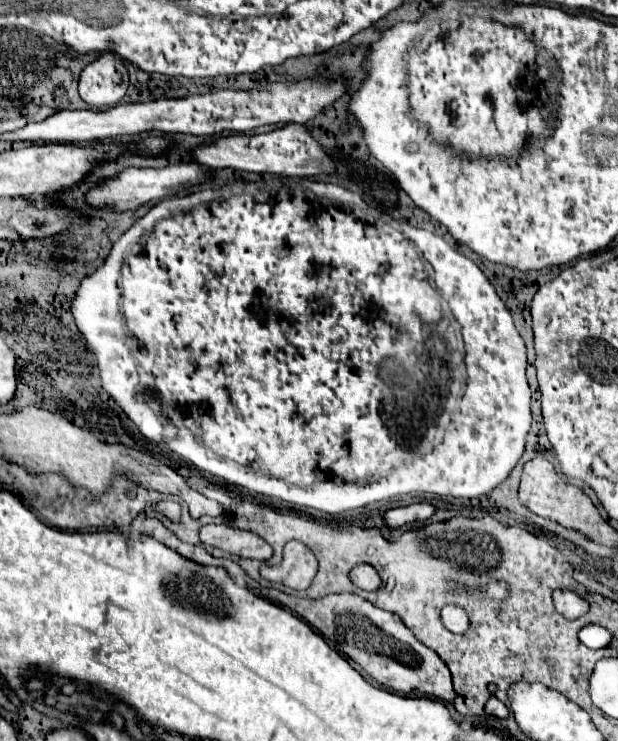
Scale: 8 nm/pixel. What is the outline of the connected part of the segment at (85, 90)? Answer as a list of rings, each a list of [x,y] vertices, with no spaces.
[[[105,52],[87,64],[79,78],[79,94],[93,108],[109,108],[123,100],[129,86],[129,72],[125,62]]]

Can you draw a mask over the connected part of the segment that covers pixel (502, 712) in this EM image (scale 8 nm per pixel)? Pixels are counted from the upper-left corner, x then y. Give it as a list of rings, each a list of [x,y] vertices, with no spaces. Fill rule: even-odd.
[[[492,696],[486,703],[485,711],[487,715],[498,719],[506,719],[509,715],[506,705],[495,698],[495,696]]]

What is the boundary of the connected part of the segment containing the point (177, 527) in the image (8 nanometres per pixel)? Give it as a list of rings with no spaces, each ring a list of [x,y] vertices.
[[[183,504],[181,508],[181,518],[177,524],[173,524],[173,532],[183,540],[183,542],[189,542],[189,544],[199,544],[199,530],[201,526],[209,524],[209,522],[223,522],[221,518],[213,518],[213,516],[203,516],[199,520],[191,520],[189,518],[189,512],[187,512],[187,506]]]

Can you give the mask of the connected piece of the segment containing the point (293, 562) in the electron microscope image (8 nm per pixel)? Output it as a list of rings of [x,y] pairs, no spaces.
[[[299,540],[285,544],[283,560],[277,566],[261,566],[261,576],[281,582],[293,590],[307,590],[317,574],[315,554]]]

